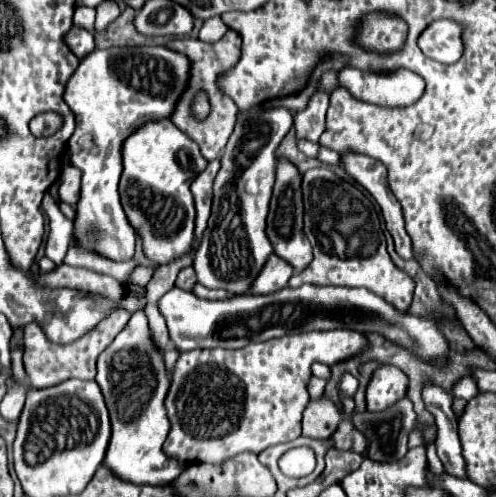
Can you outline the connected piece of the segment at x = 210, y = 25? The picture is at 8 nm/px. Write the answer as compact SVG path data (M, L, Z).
M213 17L213 19L209 19L209 21L203 23L198 38L201 39L201 41L213 43L213 41L219 41L227 31L229 31L229 27L221 21L221 17Z

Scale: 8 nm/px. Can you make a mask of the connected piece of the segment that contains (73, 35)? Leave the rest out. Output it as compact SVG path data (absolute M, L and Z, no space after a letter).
M81 27L69 29L69 33L65 35L65 43L69 45L69 49L73 49L73 53L77 53L79 59L87 57L95 49L93 33L89 33L89 31L81 29Z

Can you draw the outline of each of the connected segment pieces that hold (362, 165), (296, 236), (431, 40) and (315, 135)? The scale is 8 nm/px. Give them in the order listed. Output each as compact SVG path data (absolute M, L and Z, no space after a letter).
M347 153L347 155L343 155L343 167L379 203L379 207L383 211L383 217L385 217L385 223L387 223L387 229L389 229L389 233L391 233L391 237L395 241L395 251L403 259L413 259L411 241L409 241L409 235L405 231L401 205L393 197L393 193L391 193L391 189L387 185L385 165L381 165L379 161L375 161L371 157L365 157L365 155Z
M285 157L277 159L277 179L273 185L271 211L267 217L267 237L273 243L273 251L283 257L293 269L299 273L311 263L311 245L303 233L303 195L301 195L301 173L299 169Z
M437 19L417 37L423 53L439 63L457 63L463 55L463 25L453 19Z
M315 93L309 101L309 107L303 113L295 115L295 129L299 139L309 139L313 143L319 141L319 137L325 131L325 113L329 107L329 93Z

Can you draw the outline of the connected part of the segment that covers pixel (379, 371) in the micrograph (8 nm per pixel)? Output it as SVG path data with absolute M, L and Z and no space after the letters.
M393 365L377 367L365 391L367 410L379 412L381 409L387 409L389 405L405 397L407 387L409 387L409 379L401 369Z

